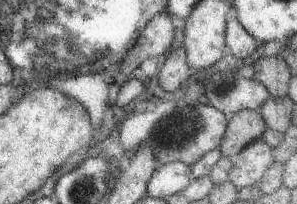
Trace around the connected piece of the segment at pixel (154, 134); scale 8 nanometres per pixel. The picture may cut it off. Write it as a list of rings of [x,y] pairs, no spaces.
[[[196,104],[173,110],[173,114],[163,122],[154,122],[148,138],[156,166],[160,167],[173,161],[181,161],[189,166],[193,164],[200,156],[219,146],[228,121],[227,117],[211,105]]]

